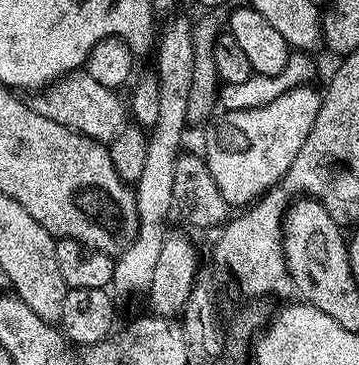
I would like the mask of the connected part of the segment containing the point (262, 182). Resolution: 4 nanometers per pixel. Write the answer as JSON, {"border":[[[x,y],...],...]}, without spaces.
{"border":[[[305,85],[292,88],[261,107],[221,114],[221,119],[213,125],[212,132],[208,135],[206,158],[210,177],[214,177],[214,185],[218,185],[222,197],[229,205],[236,209],[251,205],[265,191],[271,191],[279,184],[290,169],[290,165],[294,165],[294,157],[298,157],[302,145],[306,145],[306,137],[310,137],[310,129],[314,129],[321,98],[319,90],[316,92],[312,85]]]}

